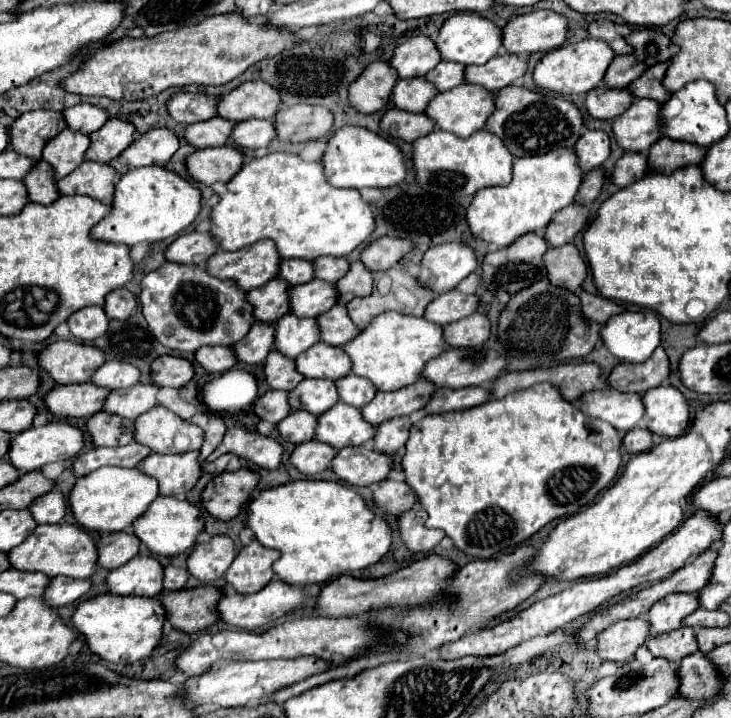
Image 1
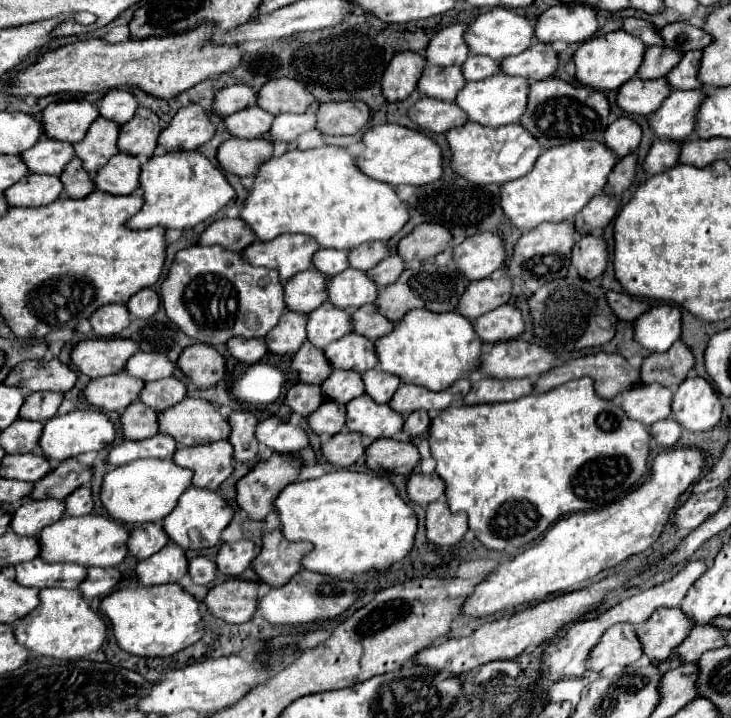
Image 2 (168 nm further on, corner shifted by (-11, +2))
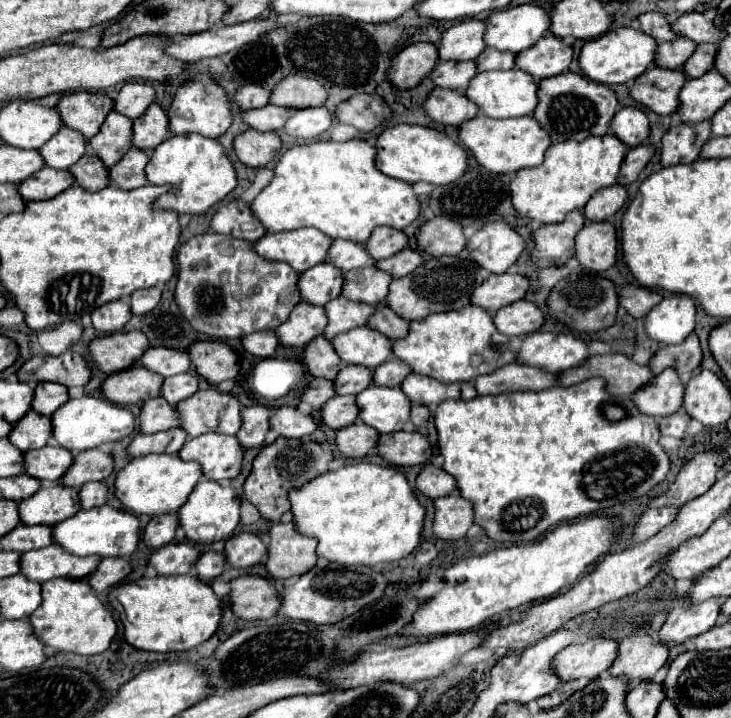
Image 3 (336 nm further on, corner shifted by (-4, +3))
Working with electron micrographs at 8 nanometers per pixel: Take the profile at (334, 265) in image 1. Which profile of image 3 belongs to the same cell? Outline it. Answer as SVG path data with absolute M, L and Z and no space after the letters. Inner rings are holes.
M380 226L372 232L372 238L368 238L366 246L368 246L368 254L372 254L372 258L382 260L382 258L390 258L392 254L400 252L406 246L406 236L400 230Z

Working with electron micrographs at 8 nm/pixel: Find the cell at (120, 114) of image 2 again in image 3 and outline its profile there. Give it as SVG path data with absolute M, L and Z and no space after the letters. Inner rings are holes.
M128 82L122 86L114 100L114 112L124 114L126 118L134 120L144 114L144 110L154 102L154 88L150 84Z

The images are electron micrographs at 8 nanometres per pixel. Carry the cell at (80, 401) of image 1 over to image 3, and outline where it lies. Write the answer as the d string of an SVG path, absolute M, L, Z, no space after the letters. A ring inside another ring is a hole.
M134 364L128 370L110 374L102 382L102 396L114 404L138 404L146 398L160 396L162 382L164 378L160 378L160 374L148 372L146 368Z

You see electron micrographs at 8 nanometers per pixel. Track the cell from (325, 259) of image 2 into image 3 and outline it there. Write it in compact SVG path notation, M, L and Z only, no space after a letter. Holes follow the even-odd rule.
M334 240L334 244L328 250L326 260L332 266L340 268L342 272L374 264L374 260L366 254L364 244L356 244L356 242L348 242L348 240Z

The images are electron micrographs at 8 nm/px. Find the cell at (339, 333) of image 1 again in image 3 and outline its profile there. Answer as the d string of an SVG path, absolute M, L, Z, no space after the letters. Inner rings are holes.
M378 304L374 314L368 318L368 326L384 332L386 338L396 340L396 338L404 338L408 334L408 322L404 322L400 316L396 316L386 304Z

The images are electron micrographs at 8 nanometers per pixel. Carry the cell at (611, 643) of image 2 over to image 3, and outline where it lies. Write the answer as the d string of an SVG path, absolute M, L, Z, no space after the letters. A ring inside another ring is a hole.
M588 638L584 644L574 644L564 648L556 660L556 674L568 682L580 676L596 678L600 672L612 666L612 658L616 658L618 642L612 638Z

